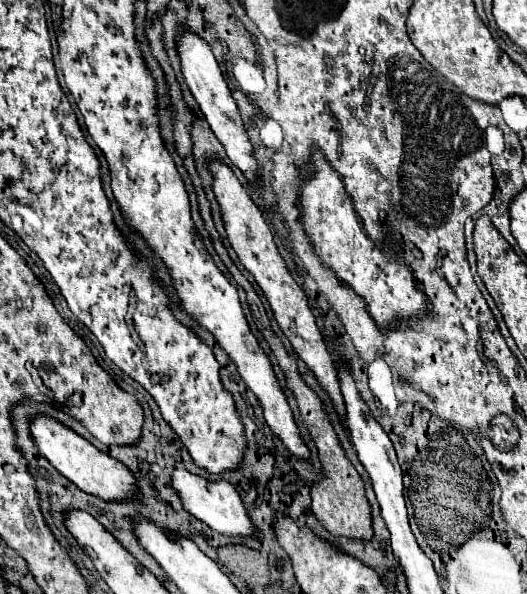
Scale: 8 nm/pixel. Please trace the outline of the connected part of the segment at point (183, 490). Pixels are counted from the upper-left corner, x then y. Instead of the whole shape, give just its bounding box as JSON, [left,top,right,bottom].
[173,464,255,538]

